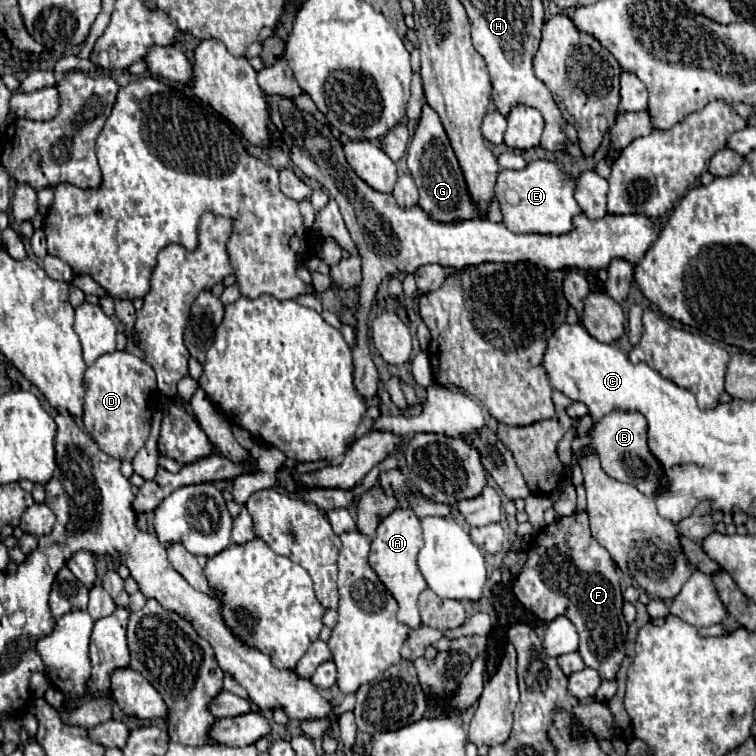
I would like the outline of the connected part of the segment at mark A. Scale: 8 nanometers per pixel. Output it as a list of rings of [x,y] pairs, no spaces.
[[[396,508],[376,530],[370,548],[370,566],[382,580],[382,584],[390,590],[394,600],[398,602],[398,618],[410,628],[420,626],[418,614],[418,596],[426,588],[426,580],[416,566],[416,556],[422,546],[422,528],[418,516],[410,508]]]

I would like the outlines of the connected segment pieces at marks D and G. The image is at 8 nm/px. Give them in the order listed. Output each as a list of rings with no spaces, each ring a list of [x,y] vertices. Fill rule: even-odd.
[[[128,352],[102,354],[84,372],[84,428],[98,446],[120,460],[132,460],[150,436],[150,420],[158,410],[158,388],[152,366]]]
[[[424,106],[420,124],[408,146],[408,168],[410,168],[410,174],[420,192],[418,206],[426,214],[432,214],[432,218],[436,218],[436,222],[458,222],[460,218],[464,218],[464,220],[486,218],[486,214],[472,200],[468,186],[464,182],[464,174],[456,160],[456,154],[450,146],[450,140],[440,124],[438,114],[430,106]]]

